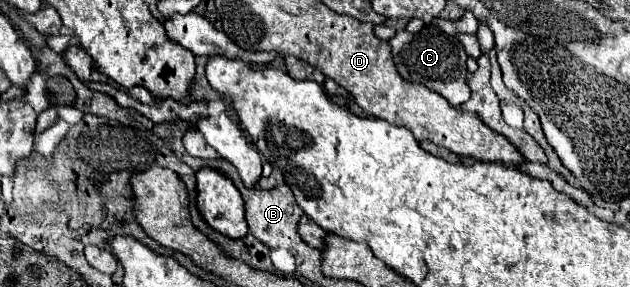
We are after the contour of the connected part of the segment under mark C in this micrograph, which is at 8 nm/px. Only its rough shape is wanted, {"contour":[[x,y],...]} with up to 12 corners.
{"contour":[[435,24],[389,40],[403,80],[453,108],[469,100],[467,52]]}

